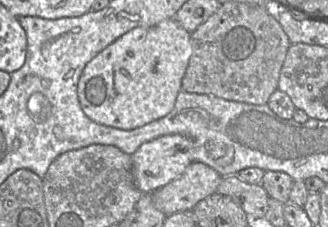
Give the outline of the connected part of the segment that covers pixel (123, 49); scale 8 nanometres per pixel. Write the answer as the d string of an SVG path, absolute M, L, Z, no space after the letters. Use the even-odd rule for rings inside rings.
M172 18L152 27L136 27L99 52L84 67L77 96L92 121L132 130L163 118L174 108L191 56L190 33Z

